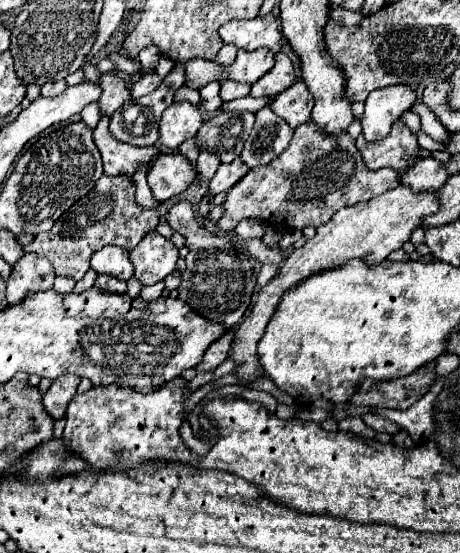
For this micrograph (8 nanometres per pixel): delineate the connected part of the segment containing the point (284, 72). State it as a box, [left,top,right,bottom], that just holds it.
[250,52,296,98]

